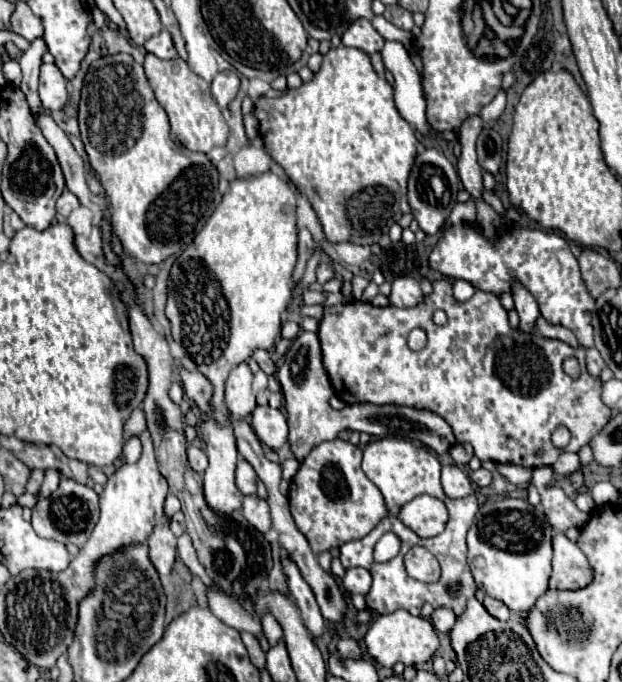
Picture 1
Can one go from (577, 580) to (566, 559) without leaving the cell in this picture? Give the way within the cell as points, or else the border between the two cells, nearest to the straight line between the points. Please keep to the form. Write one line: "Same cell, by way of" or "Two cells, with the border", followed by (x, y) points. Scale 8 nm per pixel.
Same cell, by way of (568, 572)

